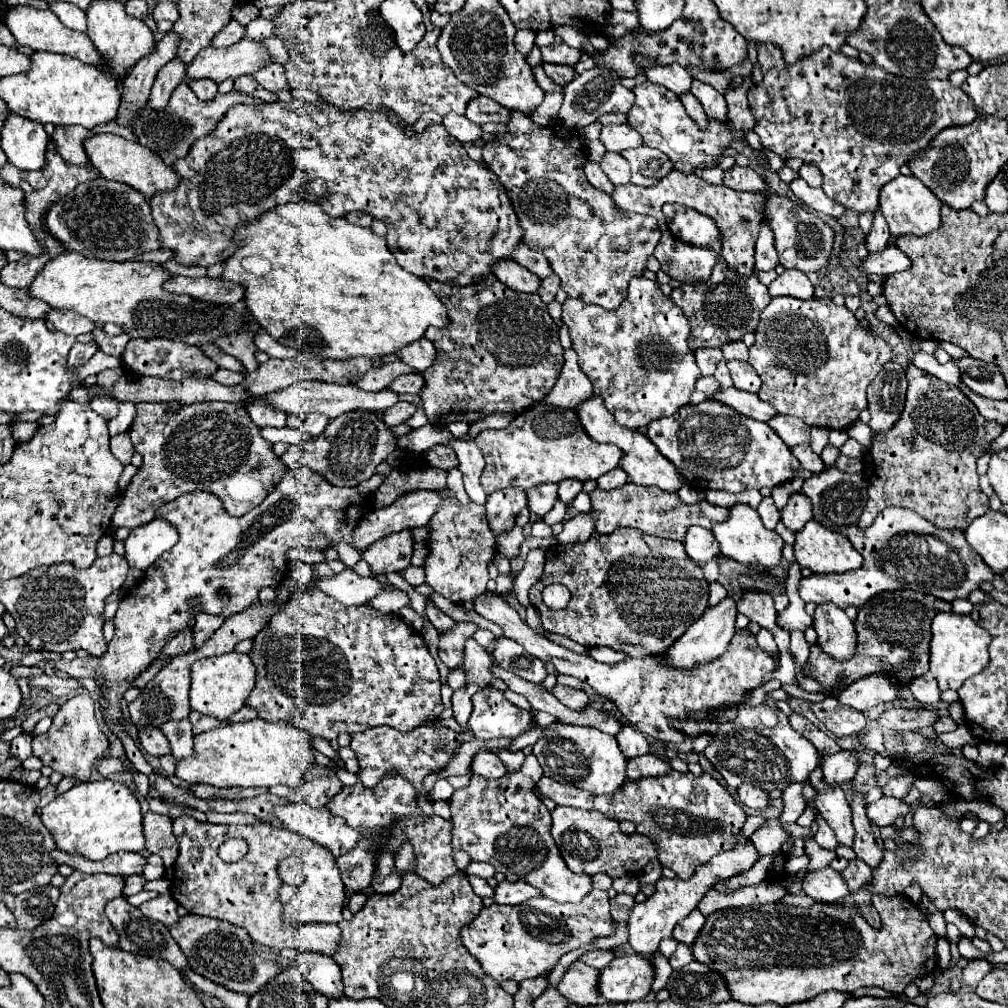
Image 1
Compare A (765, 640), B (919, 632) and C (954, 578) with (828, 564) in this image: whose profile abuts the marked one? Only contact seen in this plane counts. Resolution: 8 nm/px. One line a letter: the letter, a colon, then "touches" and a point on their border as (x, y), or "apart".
A: apart
B: apart
C: touches (848, 571)

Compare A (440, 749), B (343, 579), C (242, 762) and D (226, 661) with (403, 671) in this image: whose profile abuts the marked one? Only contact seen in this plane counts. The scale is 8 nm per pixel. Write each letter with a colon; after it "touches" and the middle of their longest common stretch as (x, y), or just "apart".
A: touches (395, 728)
B: touches (335, 600)
C: touches (287, 721)
D: touches (255, 676)

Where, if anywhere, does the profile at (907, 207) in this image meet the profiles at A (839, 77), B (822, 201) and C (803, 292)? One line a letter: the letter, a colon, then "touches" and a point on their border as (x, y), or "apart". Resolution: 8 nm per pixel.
A: touches (881, 188)
B: apart
C: apart

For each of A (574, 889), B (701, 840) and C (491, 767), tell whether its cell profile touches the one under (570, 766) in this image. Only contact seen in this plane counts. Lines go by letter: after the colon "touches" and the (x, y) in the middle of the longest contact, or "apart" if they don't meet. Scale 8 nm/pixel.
A: touches (538, 762)
B: touches (584, 788)
C: apart

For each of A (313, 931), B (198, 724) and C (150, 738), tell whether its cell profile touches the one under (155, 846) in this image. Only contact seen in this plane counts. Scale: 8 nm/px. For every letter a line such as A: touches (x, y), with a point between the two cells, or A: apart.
A: touches (177, 843)
B: apart
C: apart

